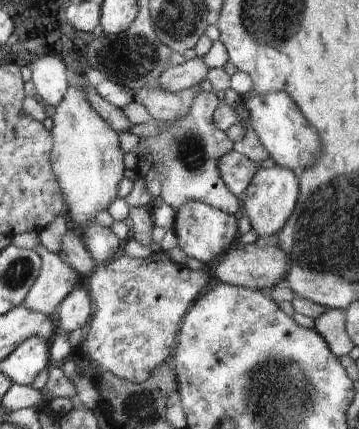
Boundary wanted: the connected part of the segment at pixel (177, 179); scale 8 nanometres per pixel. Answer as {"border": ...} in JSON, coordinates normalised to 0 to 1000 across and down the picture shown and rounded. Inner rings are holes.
{"border":[[[577,203],[552,217],[540,228],[532,256],[510,275],[468,287],[468,291],[437,317],[418,324],[393,324],[376,354],[384,366],[398,357],[423,359],[423,389],[437,389],[451,406],[451,450],[437,469],[440,476],[465,476],[493,490],[524,466],[557,466],[630,494],[632,499],[663,506],[674,499],[674,473],[632,438],[621,424],[616,403],[607,394],[607,368],[646,350],[652,331],[593,289],[593,263],[610,247],[616,224]]]}

